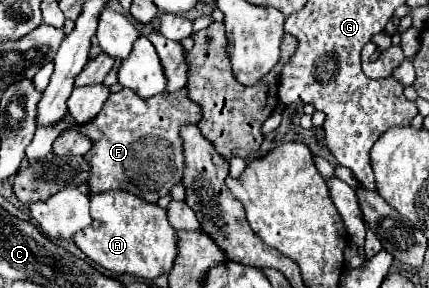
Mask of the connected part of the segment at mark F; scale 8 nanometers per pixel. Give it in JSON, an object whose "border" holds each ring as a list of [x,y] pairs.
{"border":[[[187,87],[177,93],[159,93],[151,99],[137,97],[131,89],[111,93],[99,115],[81,125],[81,133],[93,141],[91,151],[85,155],[89,165],[93,165],[93,175],[87,181],[91,195],[123,189],[149,203],[157,203],[159,197],[169,195],[169,191],[181,183],[185,169],[181,127],[197,125],[199,121],[201,105],[189,99]]]}

